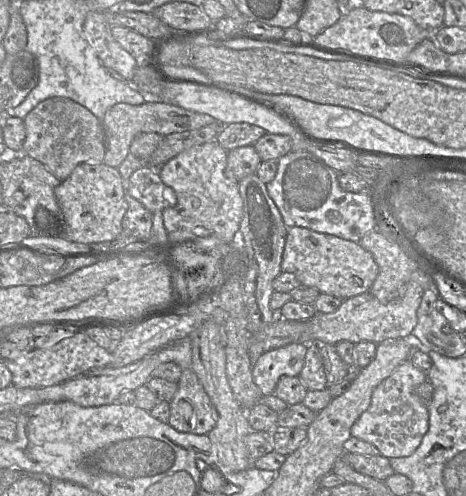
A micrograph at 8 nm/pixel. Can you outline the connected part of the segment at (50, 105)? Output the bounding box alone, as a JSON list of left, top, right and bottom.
[22,97,106,181]

